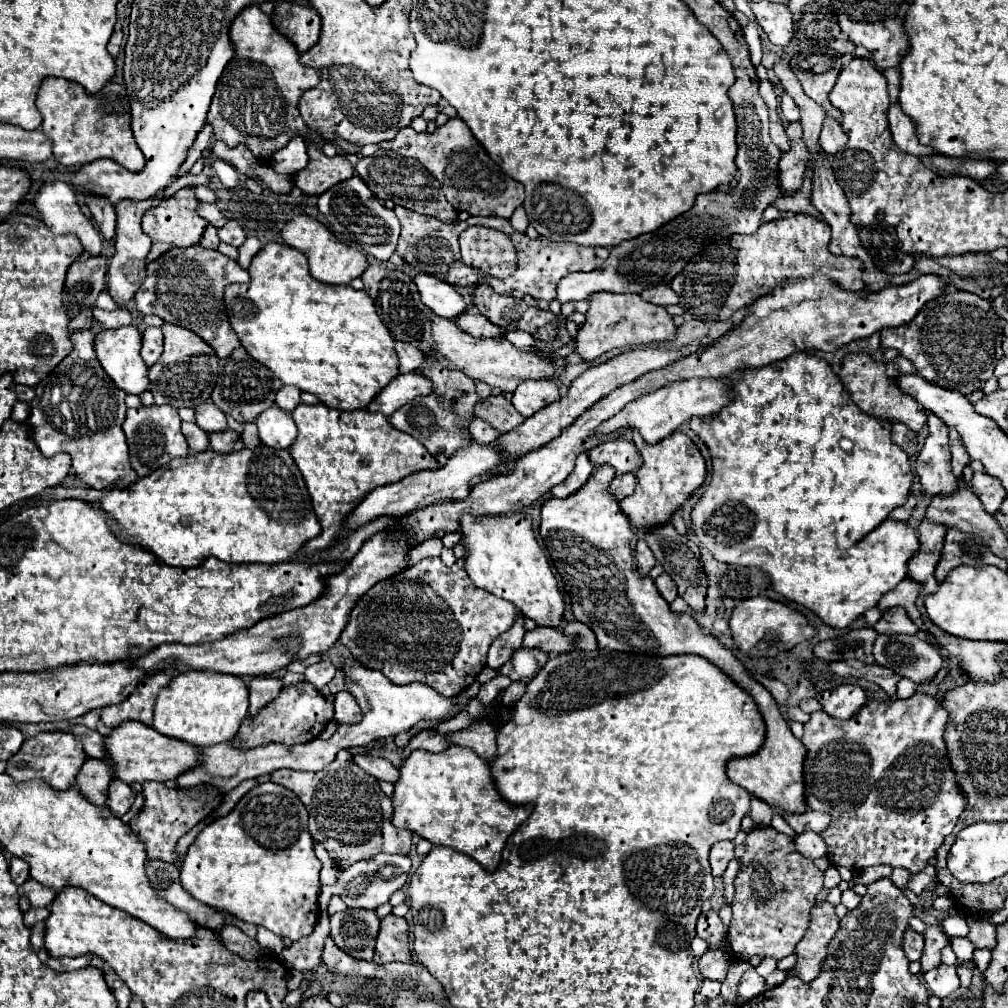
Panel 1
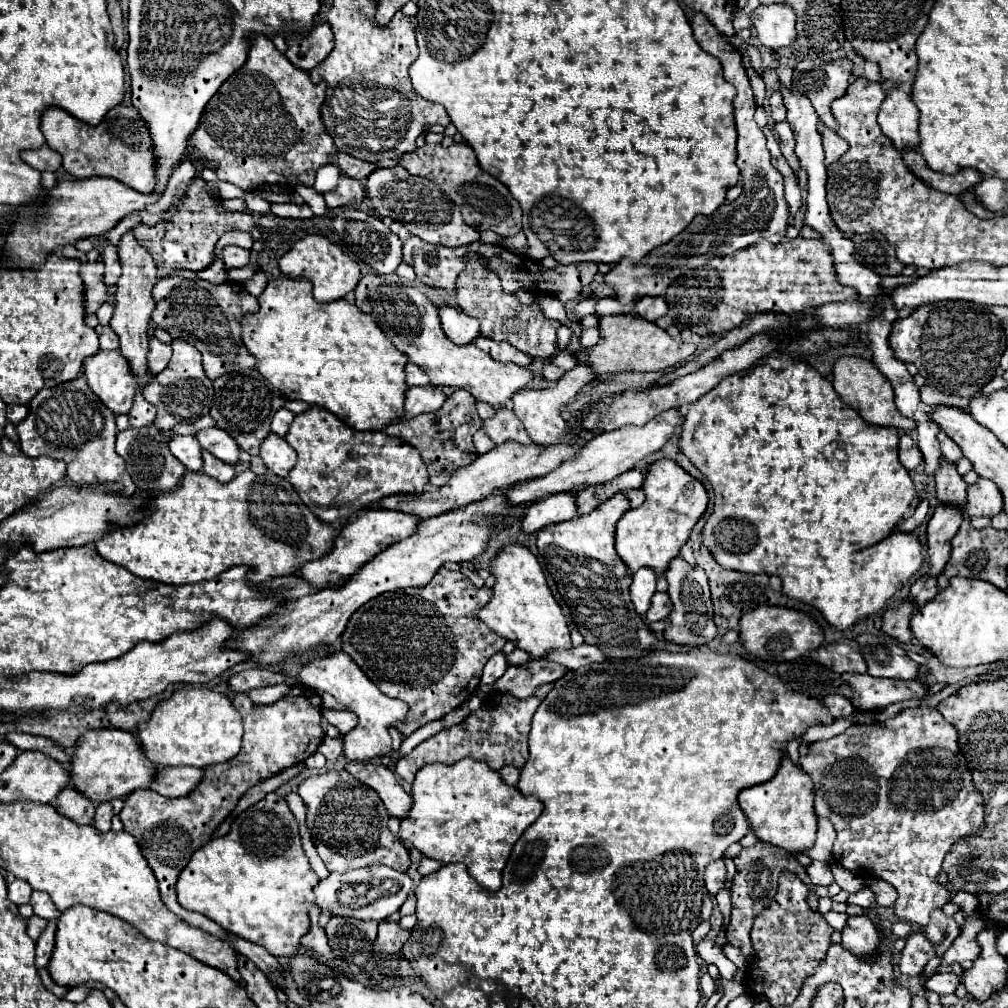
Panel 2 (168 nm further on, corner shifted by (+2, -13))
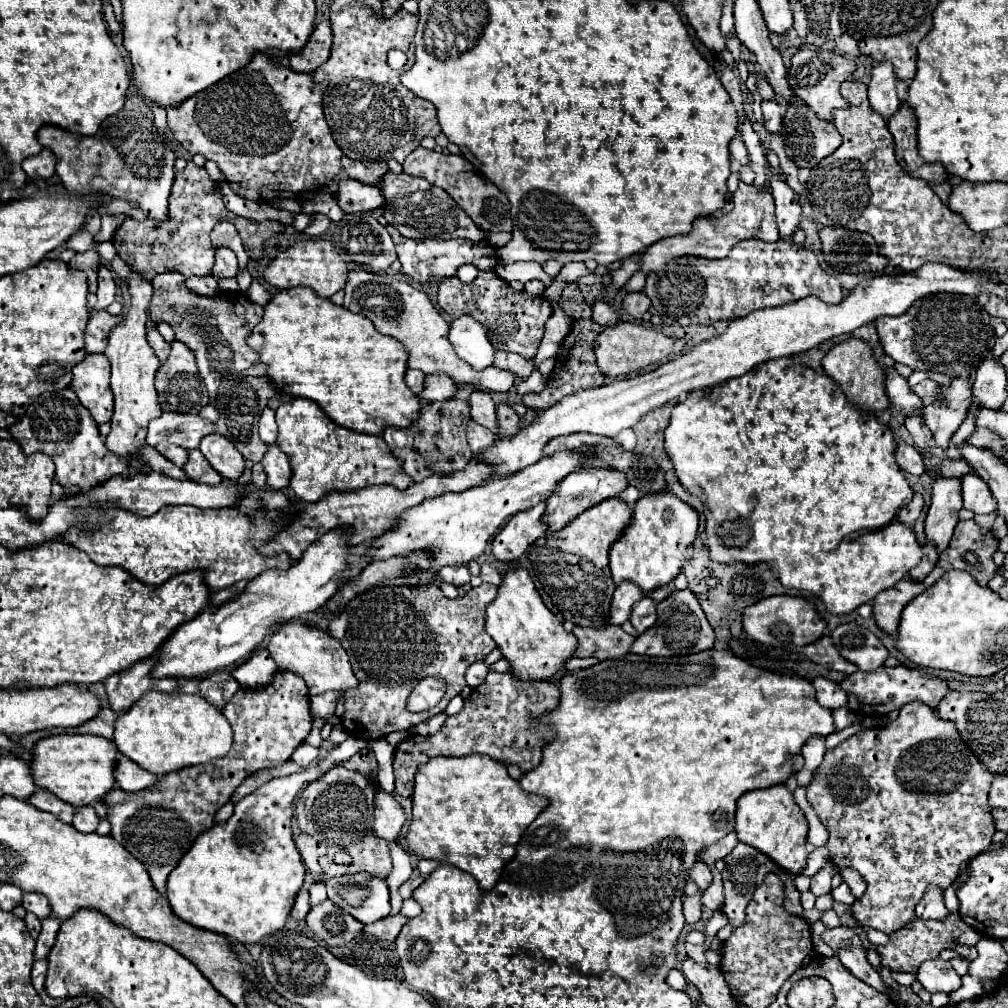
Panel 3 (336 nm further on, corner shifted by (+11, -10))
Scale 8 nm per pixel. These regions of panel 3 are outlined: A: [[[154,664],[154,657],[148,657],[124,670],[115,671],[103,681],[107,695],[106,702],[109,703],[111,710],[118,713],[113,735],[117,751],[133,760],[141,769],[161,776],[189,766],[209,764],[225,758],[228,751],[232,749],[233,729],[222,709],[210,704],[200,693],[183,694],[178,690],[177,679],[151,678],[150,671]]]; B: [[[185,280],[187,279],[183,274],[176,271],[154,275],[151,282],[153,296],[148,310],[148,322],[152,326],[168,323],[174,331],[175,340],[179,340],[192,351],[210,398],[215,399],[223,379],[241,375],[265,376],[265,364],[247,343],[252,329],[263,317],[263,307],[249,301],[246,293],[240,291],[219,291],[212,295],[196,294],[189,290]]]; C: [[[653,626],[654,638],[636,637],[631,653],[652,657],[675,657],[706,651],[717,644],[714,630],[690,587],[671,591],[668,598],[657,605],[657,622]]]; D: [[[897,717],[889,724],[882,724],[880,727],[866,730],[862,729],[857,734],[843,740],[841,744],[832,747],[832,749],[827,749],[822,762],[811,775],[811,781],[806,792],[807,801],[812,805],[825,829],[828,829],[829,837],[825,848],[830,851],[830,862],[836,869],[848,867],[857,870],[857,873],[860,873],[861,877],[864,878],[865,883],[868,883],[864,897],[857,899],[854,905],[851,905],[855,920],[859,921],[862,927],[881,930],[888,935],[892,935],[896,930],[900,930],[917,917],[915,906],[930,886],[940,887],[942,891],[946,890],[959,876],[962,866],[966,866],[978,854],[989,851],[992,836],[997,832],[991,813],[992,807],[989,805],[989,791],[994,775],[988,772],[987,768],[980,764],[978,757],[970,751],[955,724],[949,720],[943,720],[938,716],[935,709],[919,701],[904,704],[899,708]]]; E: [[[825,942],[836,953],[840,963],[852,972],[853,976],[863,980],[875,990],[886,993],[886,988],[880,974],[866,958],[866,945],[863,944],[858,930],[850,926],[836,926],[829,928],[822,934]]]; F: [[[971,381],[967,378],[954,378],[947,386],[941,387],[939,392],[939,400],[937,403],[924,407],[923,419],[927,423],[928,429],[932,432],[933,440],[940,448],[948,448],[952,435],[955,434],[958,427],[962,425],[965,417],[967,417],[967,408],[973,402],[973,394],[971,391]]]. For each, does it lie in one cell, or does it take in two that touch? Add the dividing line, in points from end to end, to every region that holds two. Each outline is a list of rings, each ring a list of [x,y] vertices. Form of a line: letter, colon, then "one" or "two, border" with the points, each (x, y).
A: two, border (177, 690), (171, 692), (159, 689), (148, 690), (118, 715)
B: one
C: one
D: one
E: one
F: one

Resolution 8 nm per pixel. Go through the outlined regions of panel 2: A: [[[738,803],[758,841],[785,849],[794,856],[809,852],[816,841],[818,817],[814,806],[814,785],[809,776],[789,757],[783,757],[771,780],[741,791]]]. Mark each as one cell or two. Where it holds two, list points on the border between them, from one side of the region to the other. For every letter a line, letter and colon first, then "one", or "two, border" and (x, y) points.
A: one

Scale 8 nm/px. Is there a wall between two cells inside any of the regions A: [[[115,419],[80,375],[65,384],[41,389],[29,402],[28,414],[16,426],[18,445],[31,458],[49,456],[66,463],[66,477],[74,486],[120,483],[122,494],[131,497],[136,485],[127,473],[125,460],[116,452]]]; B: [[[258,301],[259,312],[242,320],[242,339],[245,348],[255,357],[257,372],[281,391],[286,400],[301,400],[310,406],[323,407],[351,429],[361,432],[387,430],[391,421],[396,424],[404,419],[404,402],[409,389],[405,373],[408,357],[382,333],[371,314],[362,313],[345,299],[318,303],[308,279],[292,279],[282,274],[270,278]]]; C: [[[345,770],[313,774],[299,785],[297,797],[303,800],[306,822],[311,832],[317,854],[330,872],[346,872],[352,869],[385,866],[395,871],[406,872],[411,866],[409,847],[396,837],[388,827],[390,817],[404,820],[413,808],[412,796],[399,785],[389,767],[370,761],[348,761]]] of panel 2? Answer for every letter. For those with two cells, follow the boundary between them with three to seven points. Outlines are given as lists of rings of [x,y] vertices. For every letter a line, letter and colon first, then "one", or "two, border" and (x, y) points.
A: one
B: one
C: two, border (345, 770), (370, 786), (378, 794), (390, 816)

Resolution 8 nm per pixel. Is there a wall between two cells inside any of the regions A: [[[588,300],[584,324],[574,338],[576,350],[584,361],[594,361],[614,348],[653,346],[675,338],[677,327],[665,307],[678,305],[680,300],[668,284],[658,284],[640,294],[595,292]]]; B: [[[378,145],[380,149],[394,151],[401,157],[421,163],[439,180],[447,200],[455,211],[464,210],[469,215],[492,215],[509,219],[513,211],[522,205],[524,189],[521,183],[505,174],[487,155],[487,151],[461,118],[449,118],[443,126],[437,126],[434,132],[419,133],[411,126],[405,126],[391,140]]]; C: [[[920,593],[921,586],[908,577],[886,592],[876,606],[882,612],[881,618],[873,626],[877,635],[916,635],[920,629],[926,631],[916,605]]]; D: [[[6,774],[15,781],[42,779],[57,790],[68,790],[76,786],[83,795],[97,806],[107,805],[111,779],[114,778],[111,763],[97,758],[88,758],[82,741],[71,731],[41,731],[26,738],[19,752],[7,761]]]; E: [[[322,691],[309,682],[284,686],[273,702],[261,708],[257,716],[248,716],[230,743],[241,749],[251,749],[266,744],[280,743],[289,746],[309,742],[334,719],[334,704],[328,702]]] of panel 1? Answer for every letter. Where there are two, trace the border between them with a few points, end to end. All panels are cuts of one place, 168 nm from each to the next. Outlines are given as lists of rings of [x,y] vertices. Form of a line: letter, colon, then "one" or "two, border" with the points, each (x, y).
A: two, border (639, 295), (647, 301), (664, 307)
B: one
C: two, border (882, 613), (890, 607), (899, 606), (919, 629)
D: two, border (88, 758), (77, 774), (75, 785)
E: one

